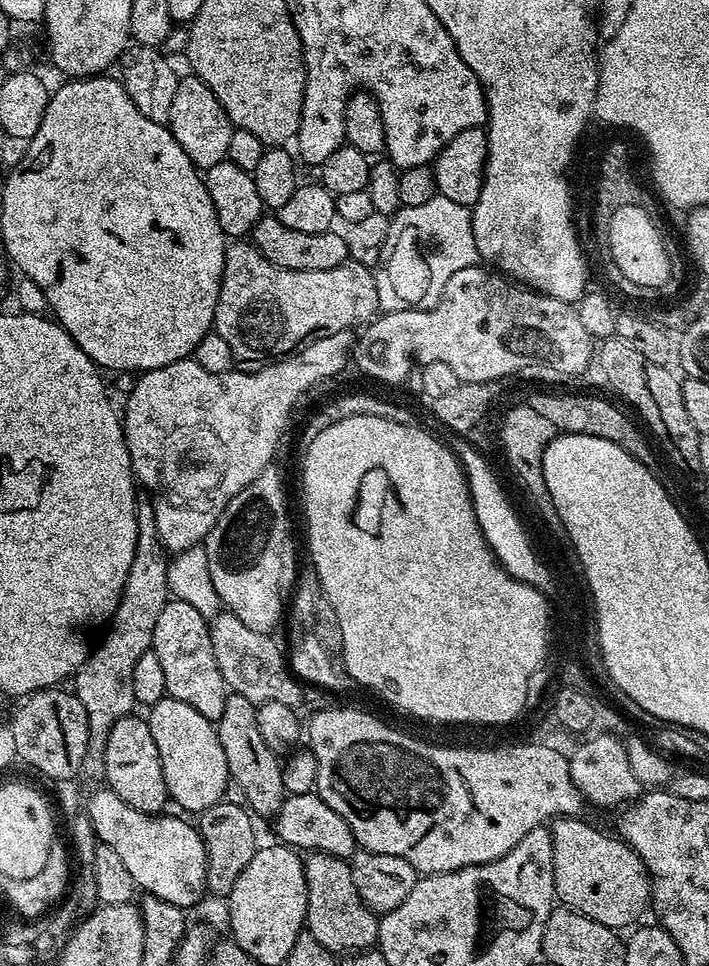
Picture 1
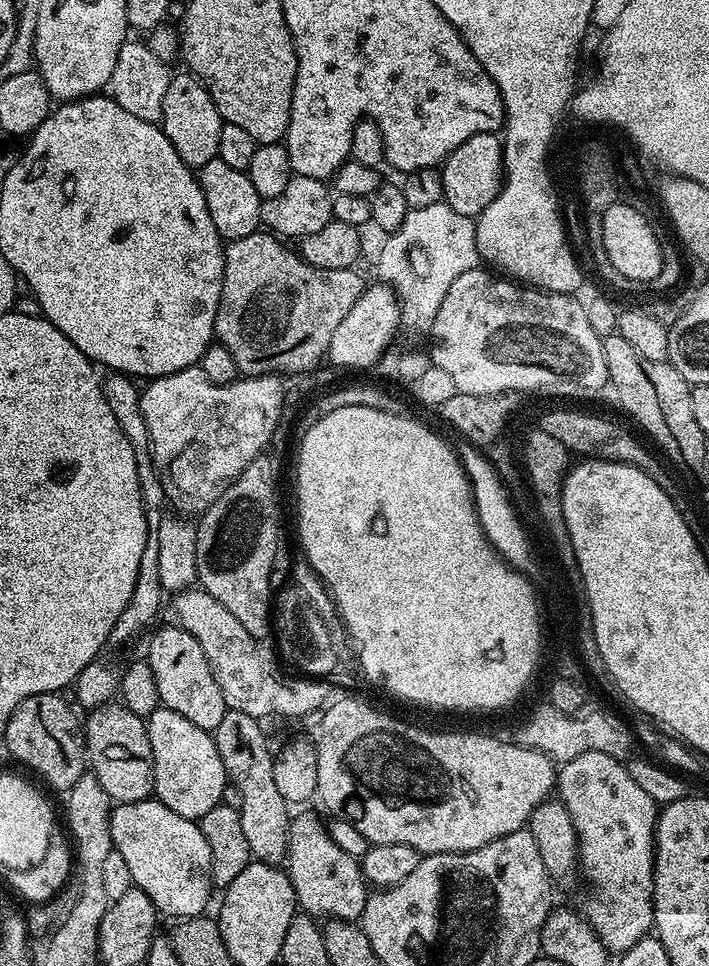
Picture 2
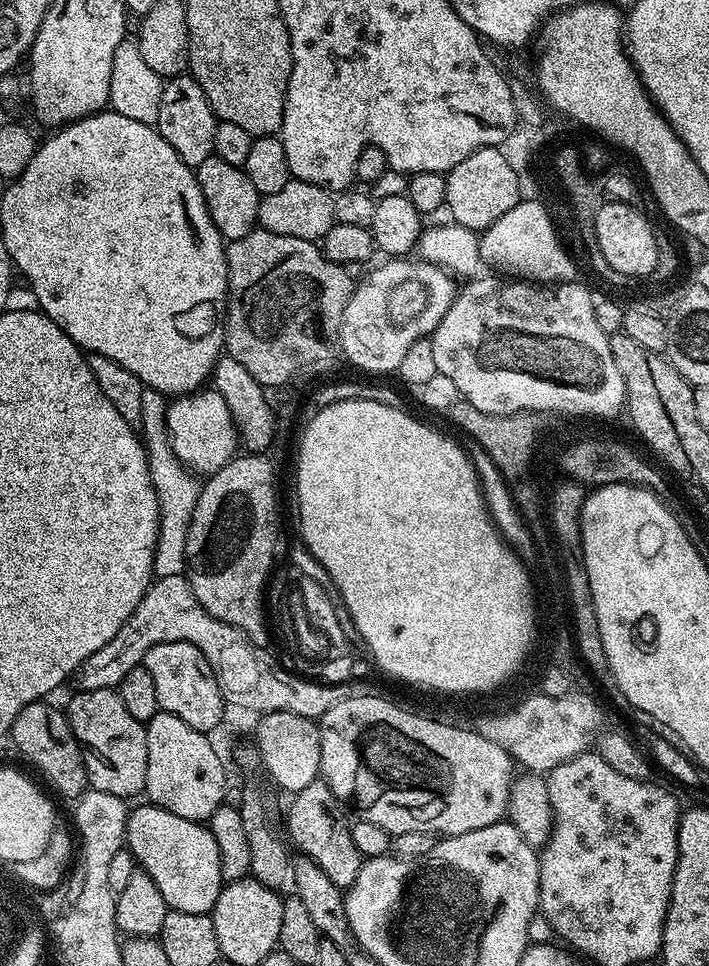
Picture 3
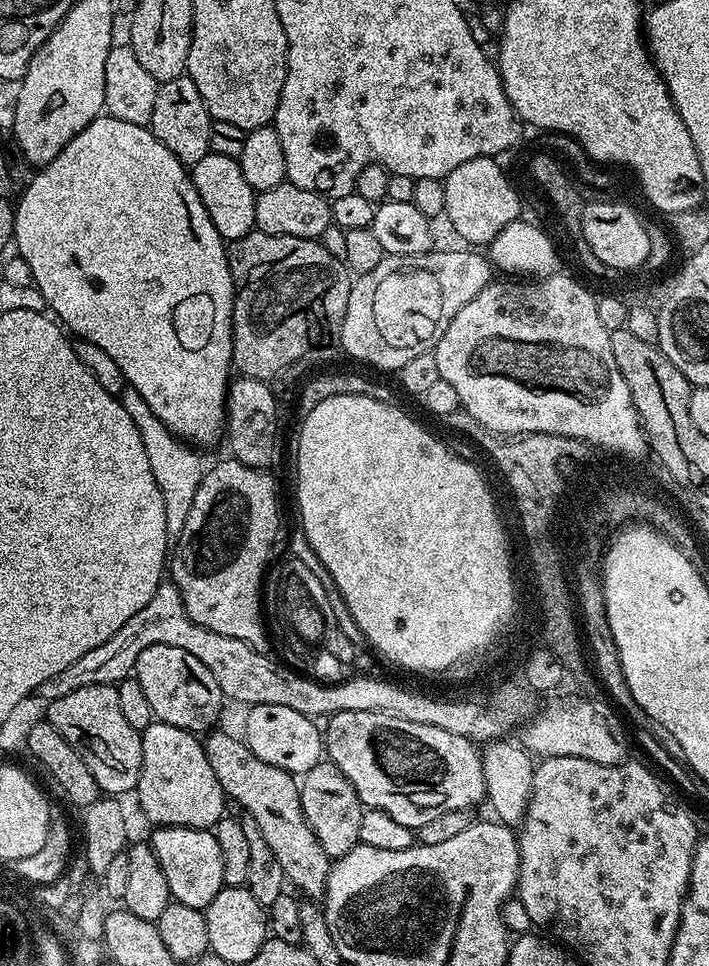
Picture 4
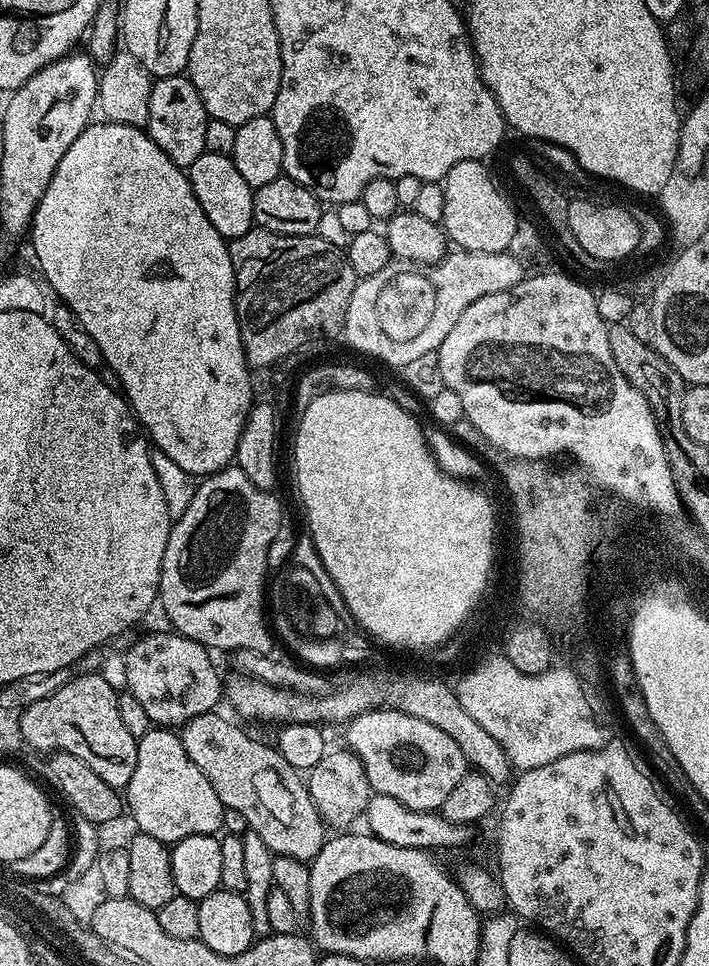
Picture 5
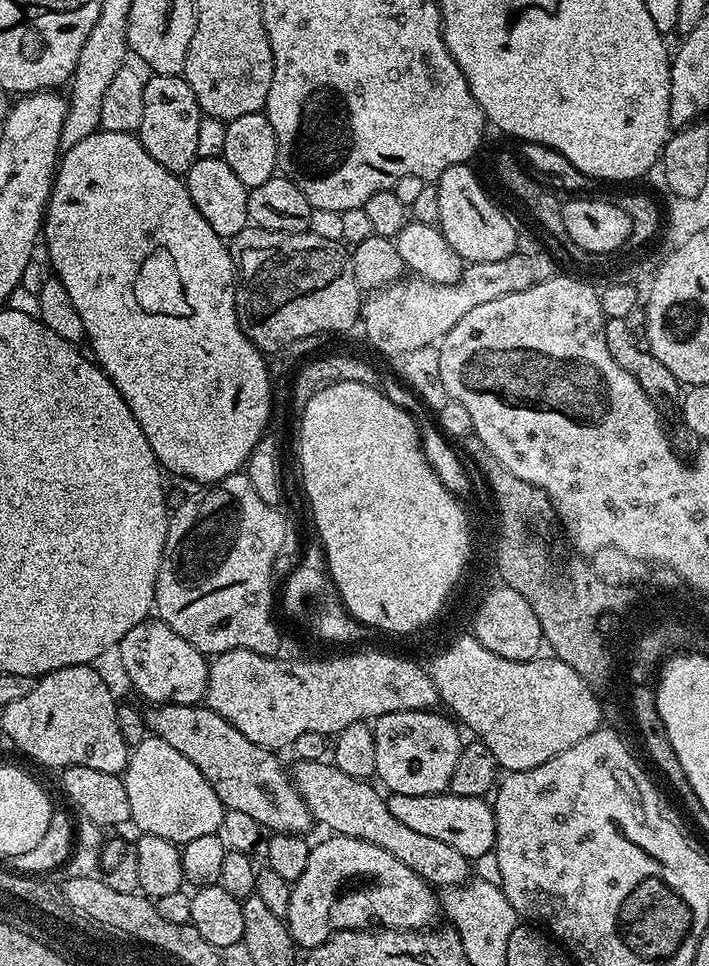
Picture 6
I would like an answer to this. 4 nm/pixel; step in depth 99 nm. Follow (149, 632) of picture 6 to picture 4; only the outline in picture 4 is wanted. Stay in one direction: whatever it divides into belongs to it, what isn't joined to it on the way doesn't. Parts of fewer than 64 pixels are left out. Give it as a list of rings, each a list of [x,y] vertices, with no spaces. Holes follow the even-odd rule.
[[[146,646],[142,654],[138,654],[138,662],[134,669],[134,679],[146,694],[150,702],[153,717],[159,723],[185,728],[187,732],[207,733],[217,727],[216,719],[220,716],[222,697],[218,682],[214,682],[214,674],[194,654],[187,650],[178,650],[178,646]]]

